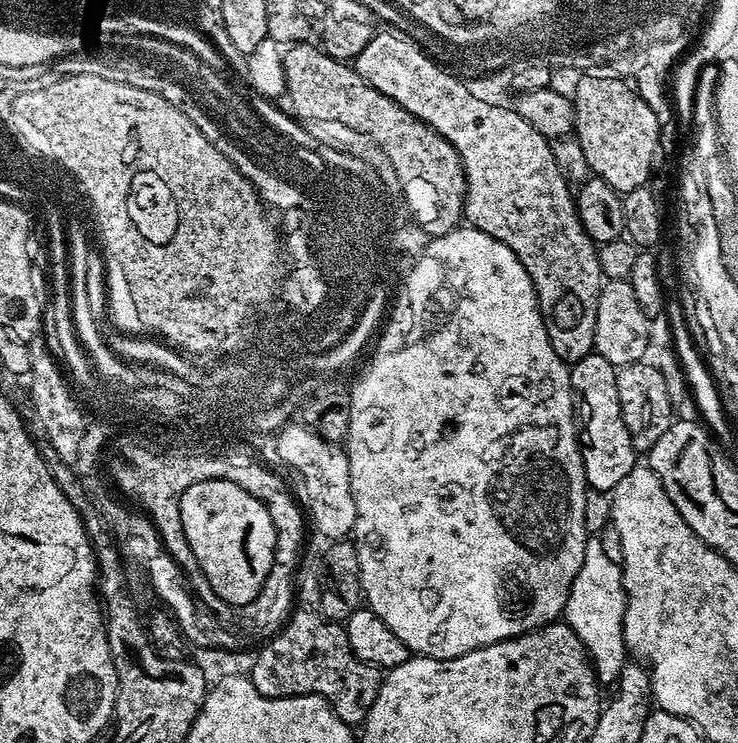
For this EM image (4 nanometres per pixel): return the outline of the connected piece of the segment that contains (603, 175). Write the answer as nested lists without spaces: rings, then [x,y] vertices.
[[[581,75],[578,80],[576,96],[571,97],[574,114],[572,127],[575,140],[581,144],[582,153],[591,168],[591,175],[605,180],[615,192],[621,194],[645,187],[649,183],[648,175],[652,172],[652,163],[656,160],[656,148],[661,147],[658,118],[654,118],[650,106],[642,102],[631,83],[593,75]]]

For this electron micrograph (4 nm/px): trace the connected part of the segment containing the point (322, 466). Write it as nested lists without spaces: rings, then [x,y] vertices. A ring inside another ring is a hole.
[[[289,423],[275,433],[276,456],[288,468],[293,468],[304,483],[302,508],[307,519],[329,541],[343,540],[353,535],[356,527],[356,507],[350,490],[350,466],[347,451],[339,443],[324,440],[305,423]]]

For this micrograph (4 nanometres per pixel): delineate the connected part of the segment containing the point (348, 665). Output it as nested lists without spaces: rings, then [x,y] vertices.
[[[293,611],[289,621],[267,641],[264,649],[255,653],[254,666],[250,673],[250,679],[258,694],[266,698],[282,698],[283,696],[321,696],[324,701],[334,710],[342,722],[350,726],[363,725],[368,716],[370,706],[374,706],[374,698],[378,698],[381,669],[372,664],[362,662],[350,650],[350,638],[348,629],[343,623],[335,620],[326,620],[319,611],[300,612]]]

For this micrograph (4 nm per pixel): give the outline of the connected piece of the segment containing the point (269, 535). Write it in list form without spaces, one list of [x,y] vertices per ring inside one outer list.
[[[229,480],[194,482],[182,493],[179,503],[182,530],[185,531],[190,550],[194,550],[194,558],[198,558],[198,566],[202,566],[202,574],[206,574],[206,582],[210,582],[212,594],[229,606],[254,602],[270,574],[276,553],[276,531],[266,506],[262,506],[258,498],[246,494],[242,486],[234,486],[234,482]]]

